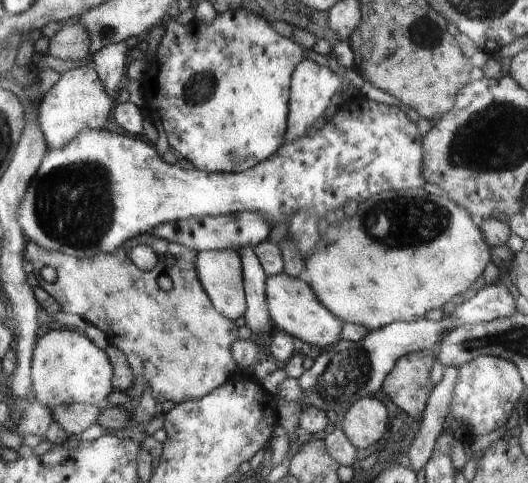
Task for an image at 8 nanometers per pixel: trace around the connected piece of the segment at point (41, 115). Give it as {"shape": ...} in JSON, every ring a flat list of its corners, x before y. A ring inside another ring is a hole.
{"shape":[[81,66,63,73,61,81,47,91,37,109,39,127,46,136,49,149,63,149,83,131,103,129,113,107,111,98,102,79,99,79,98,72,93,69]]}

